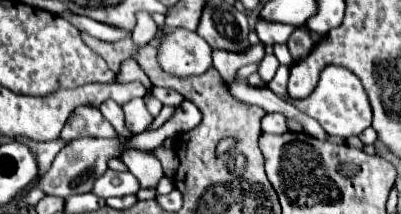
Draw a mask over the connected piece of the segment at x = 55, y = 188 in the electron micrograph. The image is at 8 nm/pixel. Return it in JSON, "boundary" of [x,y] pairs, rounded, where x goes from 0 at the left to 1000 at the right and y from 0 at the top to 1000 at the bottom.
{"boundary":[[[200,645],[185,654],[180,673],[170,673],[165,692],[155,692],[145,710],[145,729],[135,738],[130,776],[95,832],[90,879],[100,879],[105,897],[135,897],[120,916],[180,916],[180,907],[204,907],[204,897],[224,897],[234,841],[264,804],[264,757],[274,738],[294,738],[304,720],[304,664],[314,664],[319,645]]]}

